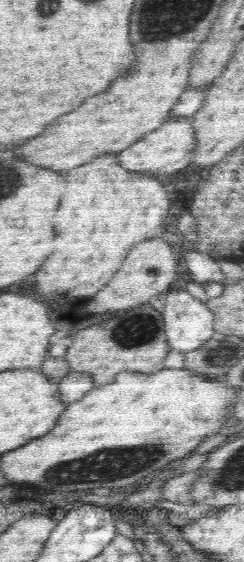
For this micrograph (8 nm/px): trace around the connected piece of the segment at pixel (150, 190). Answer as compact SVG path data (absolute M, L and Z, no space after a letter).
M104 154L90 164L68 170L66 178L68 188L56 212L56 234L60 236L56 238L56 254L50 254L36 272L36 290L46 300L96 294L110 282L134 244L154 236L168 237L162 226L166 226L170 210L168 194L174 192L168 192L171 187L165 180L124 170L117 154Z

